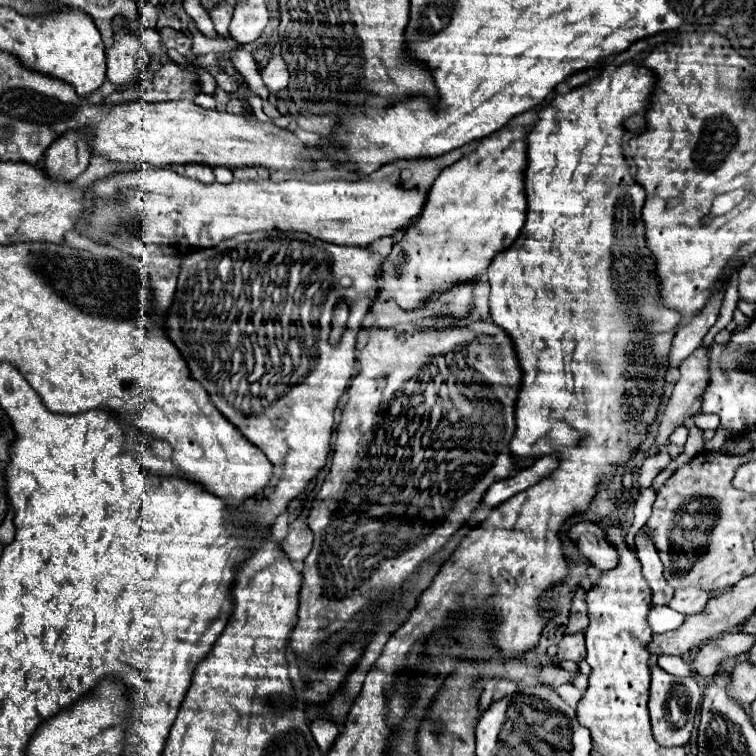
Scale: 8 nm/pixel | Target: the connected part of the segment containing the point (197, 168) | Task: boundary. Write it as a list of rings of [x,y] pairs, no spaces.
[[[172,165],[172,171],[176,171],[178,175],[196,179],[200,183],[214,183],[216,177],[212,173],[212,167],[204,167],[204,165]]]

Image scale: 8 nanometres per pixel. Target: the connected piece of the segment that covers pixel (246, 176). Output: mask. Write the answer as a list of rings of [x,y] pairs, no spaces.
[[[244,167],[244,169],[236,169],[232,173],[240,181],[266,181],[266,179],[270,179],[270,173],[262,167]]]

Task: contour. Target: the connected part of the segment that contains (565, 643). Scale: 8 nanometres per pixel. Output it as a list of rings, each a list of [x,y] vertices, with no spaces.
[[[574,633],[574,635],[564,635],[562,641],[558,643],[558,661],[582,661],[586,657],[586,647],[584,647],[584,633]]]

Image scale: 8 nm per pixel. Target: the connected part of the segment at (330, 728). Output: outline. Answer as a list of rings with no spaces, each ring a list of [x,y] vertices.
[[[316,719],[310,723],[310,731],[312,731],[322,755],[326,755],[338,737],[338,725],[332,719]]]

